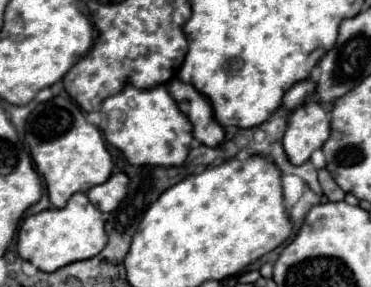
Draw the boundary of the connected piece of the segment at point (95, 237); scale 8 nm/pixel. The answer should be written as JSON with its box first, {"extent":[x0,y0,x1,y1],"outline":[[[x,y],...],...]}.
{"extent":[17,193,107,271],"outline":[[[75,193],[63,209],[47,209],[27,217],[19,227],[17,253],[41,271],[57,271],[69,263],[95,257],[107,243],[103,213],[89,203],[85,193]]]}

